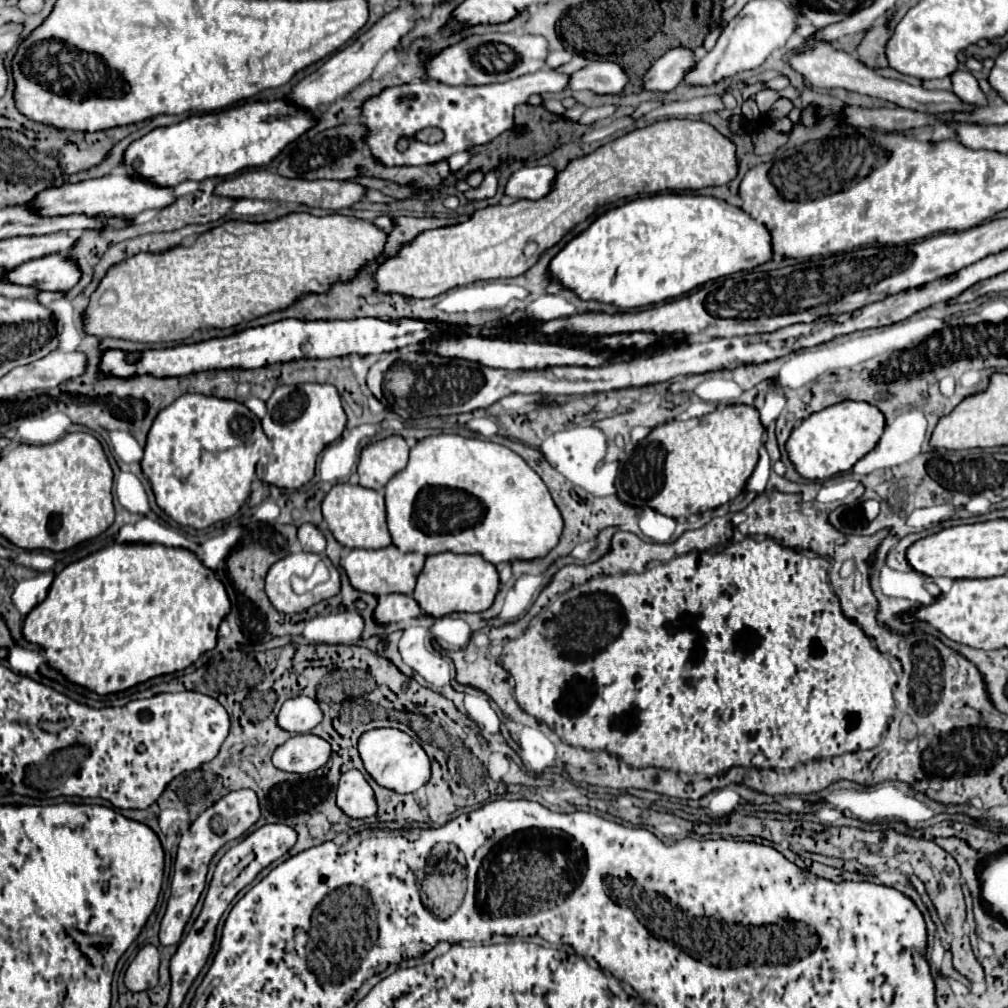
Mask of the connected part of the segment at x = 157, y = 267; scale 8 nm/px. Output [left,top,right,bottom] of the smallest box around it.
[83,213,387,343]

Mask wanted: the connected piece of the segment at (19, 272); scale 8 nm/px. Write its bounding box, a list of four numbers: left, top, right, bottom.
[7,255,81,291]

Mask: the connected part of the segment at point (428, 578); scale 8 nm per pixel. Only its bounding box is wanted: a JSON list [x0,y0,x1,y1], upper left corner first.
[413,553,499,617]

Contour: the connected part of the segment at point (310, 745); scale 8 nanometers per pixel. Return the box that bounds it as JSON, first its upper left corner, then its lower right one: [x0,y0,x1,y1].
[273,735,331,773]

